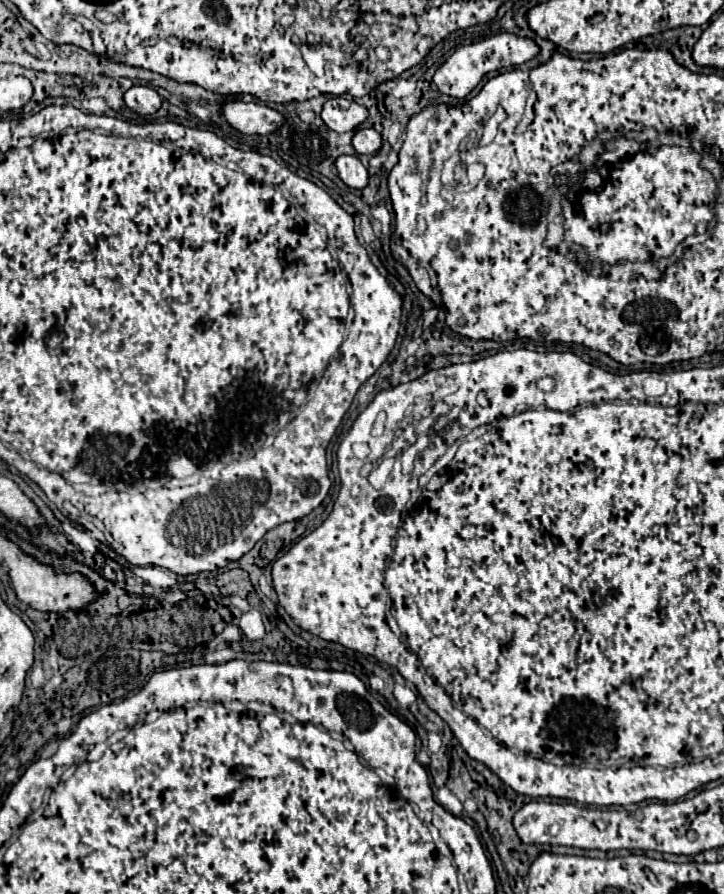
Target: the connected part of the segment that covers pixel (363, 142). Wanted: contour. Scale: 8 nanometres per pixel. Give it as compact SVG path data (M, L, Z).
M360 128L352 138L352 146L358 154L376 154L382 146L382 138L374 128Z

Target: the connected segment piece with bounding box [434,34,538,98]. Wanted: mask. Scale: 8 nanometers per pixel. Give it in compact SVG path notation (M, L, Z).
M496 34L488 40L460 46L434 74L434 84L442 94L454 96L454 98L466 98L484 78L488 72L496 72L500 68L510 68L516 64L522 64L538 54L538 46L528 38L518 38L514 34Z

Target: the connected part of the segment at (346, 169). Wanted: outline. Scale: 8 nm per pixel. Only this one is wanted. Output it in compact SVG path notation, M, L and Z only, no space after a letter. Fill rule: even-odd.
M338 156L336 158L338 176L350 188L364 188L368 184L368 172L358 160L358 156Z

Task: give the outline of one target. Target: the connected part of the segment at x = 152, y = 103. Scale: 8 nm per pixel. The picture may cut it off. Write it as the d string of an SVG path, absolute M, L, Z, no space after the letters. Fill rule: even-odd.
M136 84L132 86L126 94L124 94L124 100L126 100L126 106L138 114L154 114L160 104L162 104L162 98L158 96L158 92L152 88L152 86L142 86L142 84Z

